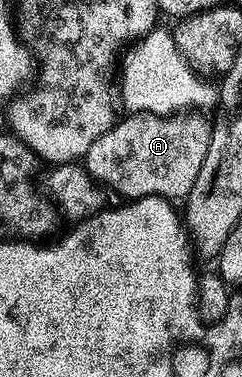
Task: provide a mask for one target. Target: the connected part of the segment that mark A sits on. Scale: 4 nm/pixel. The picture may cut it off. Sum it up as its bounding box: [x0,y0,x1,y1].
[83,111,212,201]

